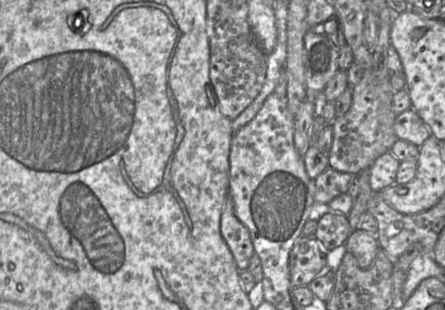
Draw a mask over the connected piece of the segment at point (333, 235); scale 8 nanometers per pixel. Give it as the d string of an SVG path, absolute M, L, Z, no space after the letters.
M329 211L317 221L316 239L327 251L345 244L351 229L347 215Z

